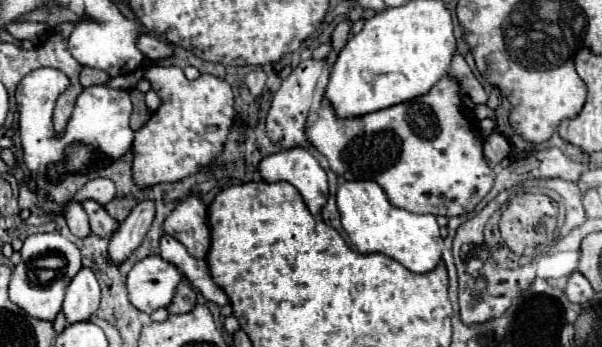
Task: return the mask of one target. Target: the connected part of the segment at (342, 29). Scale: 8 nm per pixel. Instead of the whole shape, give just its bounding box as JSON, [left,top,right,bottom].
[326,19,352,65]

